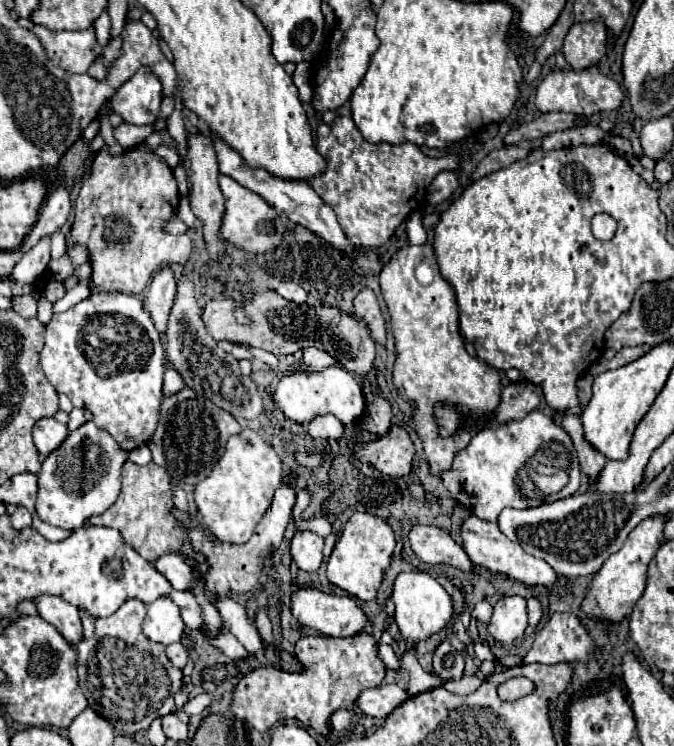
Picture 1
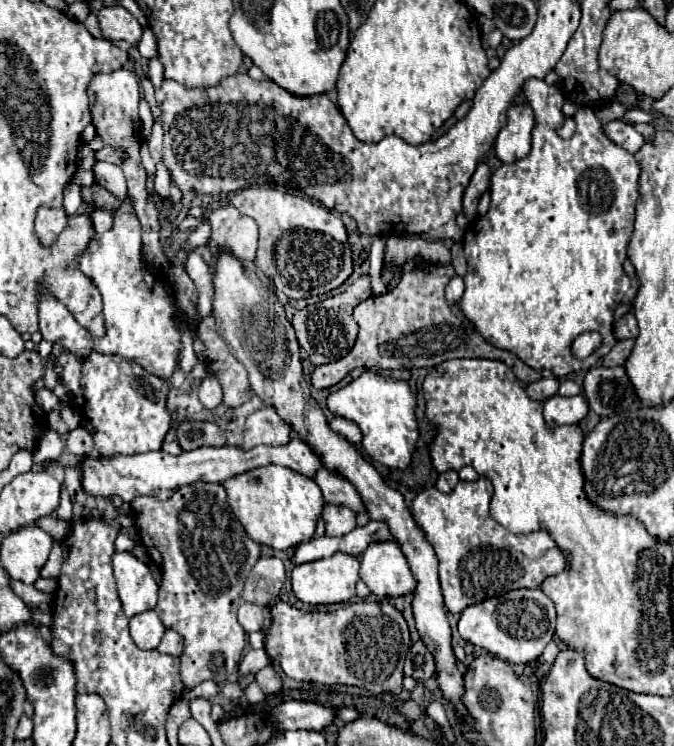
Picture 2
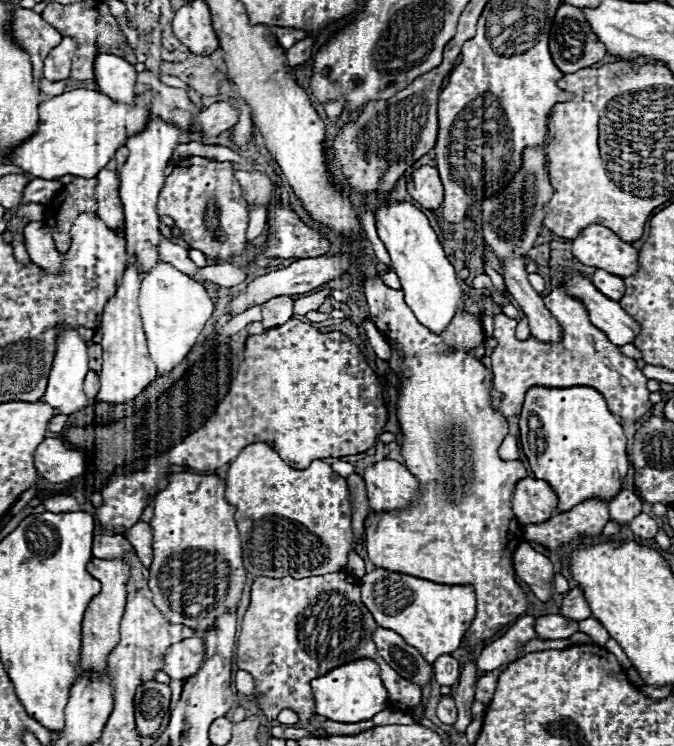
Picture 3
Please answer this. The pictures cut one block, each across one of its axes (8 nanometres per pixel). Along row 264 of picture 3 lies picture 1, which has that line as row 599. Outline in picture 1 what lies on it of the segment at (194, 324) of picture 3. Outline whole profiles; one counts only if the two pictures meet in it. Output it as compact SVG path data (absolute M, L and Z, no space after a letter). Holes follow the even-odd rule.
M156 598L156 602L150 602L146 606L146 618L144 618L144 634L154 640L160 642L164 646L172 644L172 642L180 642L182 634L184 634L184 622L180 618L180 610L178 606L168 598Z

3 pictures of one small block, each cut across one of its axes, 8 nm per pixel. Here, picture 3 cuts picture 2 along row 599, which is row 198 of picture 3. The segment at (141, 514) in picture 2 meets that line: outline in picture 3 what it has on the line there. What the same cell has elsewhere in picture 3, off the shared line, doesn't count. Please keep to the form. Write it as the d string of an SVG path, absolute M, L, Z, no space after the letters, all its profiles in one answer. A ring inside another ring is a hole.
M188 156L180 160L166 178L156 208L158 214L174 218L176 226L182 230L182 238L190 244L190 248L202 250L210 260L226 262L232 256L244 254L248 204L240 194L240 184L230 162L218 162L200 156Z

